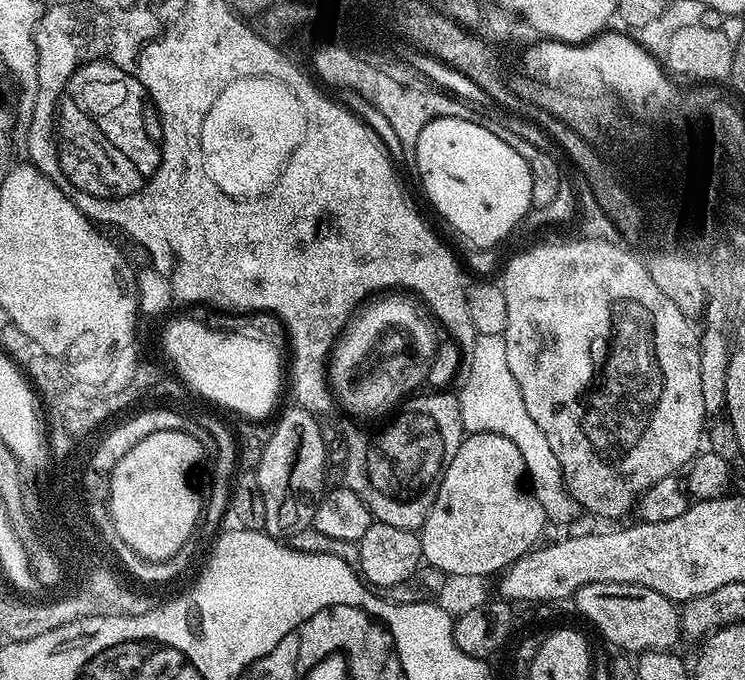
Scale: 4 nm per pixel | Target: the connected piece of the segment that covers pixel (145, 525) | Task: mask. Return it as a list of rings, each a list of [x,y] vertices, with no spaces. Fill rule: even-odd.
[[[189,432],[152,433],[138,445],[136,452],[130,453],[128,460],[115,468],[112,479],[112,513],[114,522],[120,524],[122,539],[128,540],[129,546],[135,546],[148,556],[168,556],[171,548],[178,547],[179,540],[184,540],[186,526],[197,527],[198,515],[194,512],[194,497],[186,490],[186,472],[202,464],[200,459],[199,439]]]

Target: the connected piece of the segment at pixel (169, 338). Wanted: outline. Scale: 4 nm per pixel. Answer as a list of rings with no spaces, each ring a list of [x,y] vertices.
[[[172,320],[164,328],[160,344],[164,347],[163,359],[172,364],[175,375],[180,375],[198,395],[252,420],[277,411],[280,352],[270,341],[244,332],[219,332],[200,320]]]

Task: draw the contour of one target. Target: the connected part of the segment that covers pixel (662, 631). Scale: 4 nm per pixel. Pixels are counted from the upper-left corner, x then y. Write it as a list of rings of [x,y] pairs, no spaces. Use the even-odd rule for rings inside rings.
[[[587,584],[578,589],[574,603],[576,603],[577,610],[610,643],[617,644],[625,653],[666,652],[675,649],[676,643],[681,643],[680,612],[677,605],[646,586]]]

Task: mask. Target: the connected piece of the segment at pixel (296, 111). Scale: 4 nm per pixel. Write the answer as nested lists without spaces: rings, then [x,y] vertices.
[[[240,80],[220,96],[220,104],[212,108],[212,116],[204,124],[204,136],[196,136],[196,144],[200,144],[200,156],[208,156],[208,168],[212,168],[216,184],[224,192],[248,196],[248,192],[264,192],[276,180],[280,160],[292,152],[300,132],[304,132],[304,116],[300,116],[300,104],[292,100],[292,92],[284,84],[276,84],[276,80]]]

